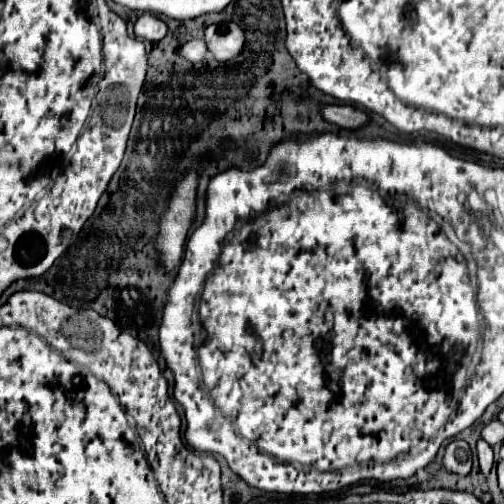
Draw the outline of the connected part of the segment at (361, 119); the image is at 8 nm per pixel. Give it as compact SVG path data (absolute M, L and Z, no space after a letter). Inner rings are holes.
M322 105L320 113L326 121L340 125L340 127L346 127L346 129L362 127L368 121L366 113L354 105Z

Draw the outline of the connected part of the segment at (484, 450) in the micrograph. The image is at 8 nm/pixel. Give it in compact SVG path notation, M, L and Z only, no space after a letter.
M484 439L478 441L478 461L480 461L482 473L488 475L492 469L492 463L494 463L494 453L492 453L492 447Z

